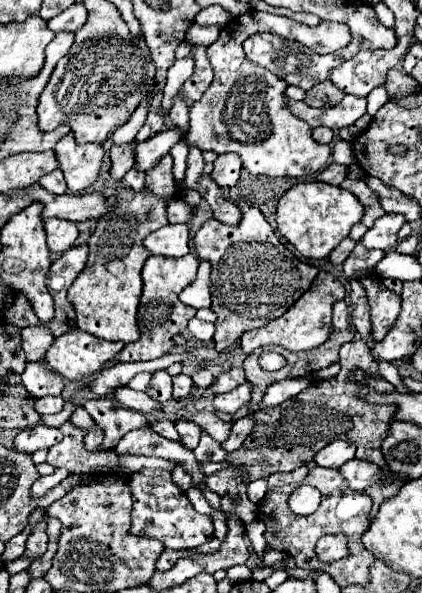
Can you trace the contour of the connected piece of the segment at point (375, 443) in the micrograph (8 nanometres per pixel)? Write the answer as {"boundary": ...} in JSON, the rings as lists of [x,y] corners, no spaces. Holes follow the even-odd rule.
{"boundary":[[[360,339],[360,341],[350,341],[350,343],[344,343],[344,345],[342,345],[342,351],[340,351],[340,357],[342,357],[342,361],[340,361],[340,363],[342,363],[342,369],[340,369],[340,373],[338,373],[338,375],[336,375],[336,377],[332,377],[332,379],[326,379],[326,381],[318,381],[318,383],[312,383],[312,385],[310,385],[310,387],[308,387],[308,389],[304,389],[304,391],[302,391],[302,393],[298,393],[298,395],[296,395],[296,397],[294,397],[294,399],[290,399],[290,401],[284,401],[284,403],[280,403],[280,405],[276,405],[276,407],[268,407],[268,409],[266,409],[266,411],[260,411],[260,413],[258,413],[258,411],[256,411],[256,413],[254,413],[254,417],[256,417],[256,429],[254,429],[254,433],[252,433],[252,435],[250,435],[250,437],[248,437],[248,441],[246,441],[246,443],[244,443],[244,445],[242,445],[242,447],[240,447],[240,449],[238,449],[238,451],[234,451],[234,453],[228,453],[228,455],[226,455],[226,463],[230,463],[230,465],[244,465],[244,467],[246,467],[246,469],[248,469],[248,477],[250,477],[250,481],[256,481],[256,479],[268,479],[268,477],[270,477],[270,475],[272,475],[272,473],[280,473],[280,471],[294,471],[294,469],[298,469],[298,467],[302,467],[302,465],[308,465],[308,463],[312,463],[312,461],[314,461],[314,455],[316,455],[316,453],[318,453],[318,451],[320,451],[320,449],[324,449],[324,447],[326,447],[326,445],[328,445],[328,443],[332,443],[332,441],[336,441],[336,439],[346,439],[346,441],[350,441],[350,443],[354,443],[354,445],[356,446],[356,454],[355,454],[356,458],[370,459],[370,461],[374,461],[374,463],[376,463],[376,465],[378,465],[378,467],[380,467],[380,469],[384,469],[384,471],[386,471],[386,469],[388,469],[388,465],[386,465],[386,461],[384,461],[384,457],[382,457],[382,449],[380,449],[380,447],[382,447],[382,441],[384,441],[384,439],[386,439],[386,435],[388,435],[388,429],[390,429],[390,423],[392,423],[392,421],[394,421],[394,414],[396,412],[396,407],[393,405],[380,405],[380,404],[364,403],[364,401],[360,401],[360,399],[358,399],[358,395],[356,395],[356,389],[360,389],[363,386],[366,386],[366,387],[372,388],[378,392],[392,392],[395,390],[395,388],[392,384],[390,384],[384,378],[379,376],[378,373],[376,373],[376,371],[378,371],[378,363],[376,363],[376,361],[374,361],[374,359],[372,359],[372,355],[370,355],[370,353],[368,353],[368,347],[366,347],[366,341],[364,341],[364,339]],[[356,367],[360,367],[360,369],[366,369],[366,371],[370,371],[370,373],[376,373],[376,374],[374,377],[370,378],[369,380],[366,380],[361,383],[356,383],[356,385],[354,385],[354,383],[352,383],[352,381],[348,381],[348,377],[346,377],[346,373],[348,373],[348,371],[352,371],[352,369],[356,369]]]}

